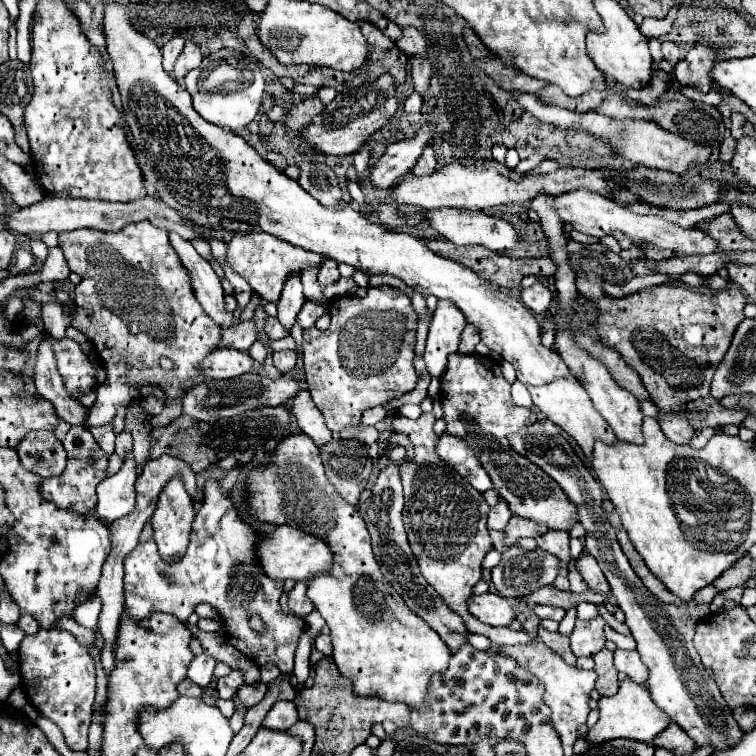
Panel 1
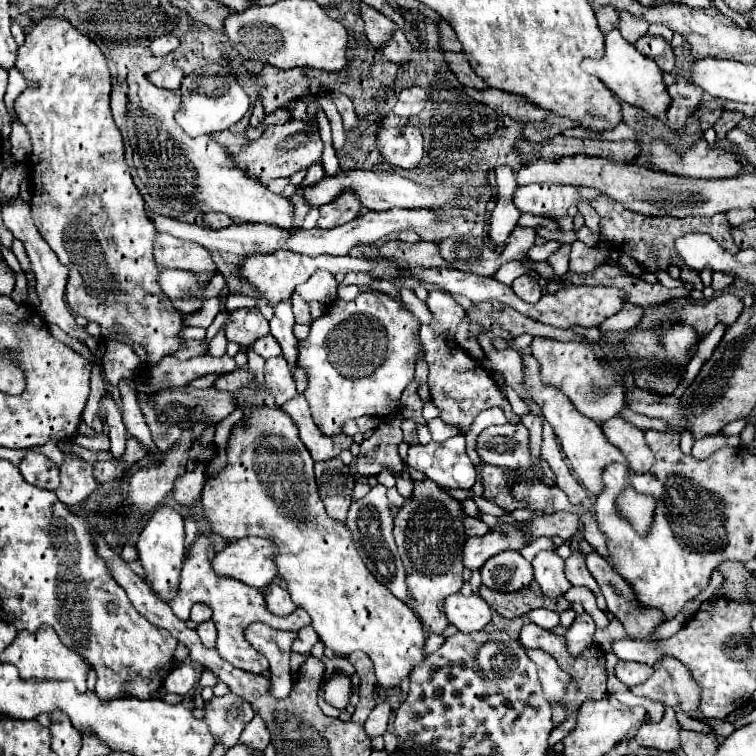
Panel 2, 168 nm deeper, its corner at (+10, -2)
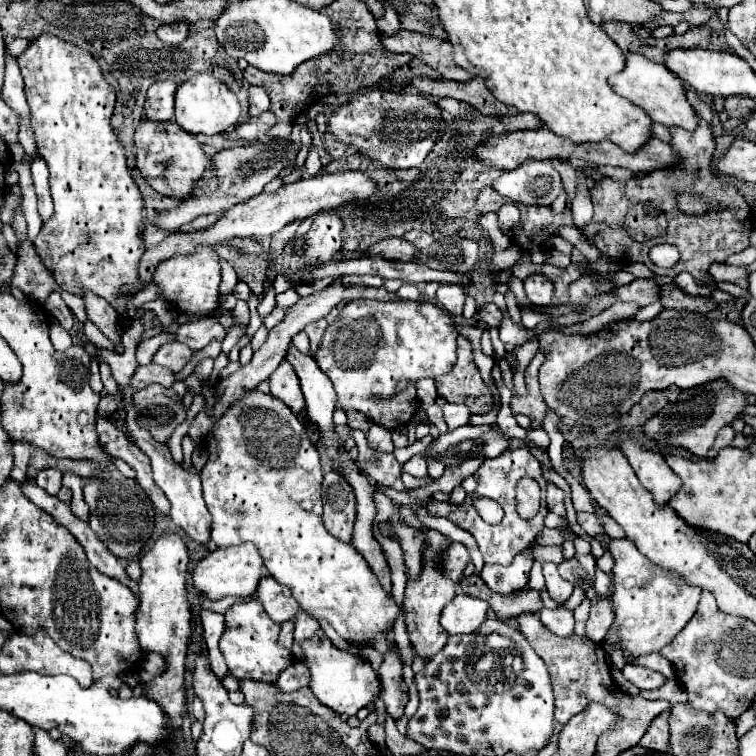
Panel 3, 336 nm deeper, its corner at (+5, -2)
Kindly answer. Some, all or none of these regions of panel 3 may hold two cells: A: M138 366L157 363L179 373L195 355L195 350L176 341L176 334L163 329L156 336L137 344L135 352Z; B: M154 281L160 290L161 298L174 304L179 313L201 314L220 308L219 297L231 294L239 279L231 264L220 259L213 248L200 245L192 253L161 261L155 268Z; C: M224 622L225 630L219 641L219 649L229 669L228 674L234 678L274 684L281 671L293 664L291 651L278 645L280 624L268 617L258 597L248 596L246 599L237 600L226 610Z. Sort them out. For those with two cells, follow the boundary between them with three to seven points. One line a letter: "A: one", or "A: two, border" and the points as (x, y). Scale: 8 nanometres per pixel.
A: two, border (175, 340), (165, 342), (153, 354), (151, 358), (153, 361)
B: two, border (220, 259), (218, 261), (221, 276), (218, 284), (220, 295)
C: one

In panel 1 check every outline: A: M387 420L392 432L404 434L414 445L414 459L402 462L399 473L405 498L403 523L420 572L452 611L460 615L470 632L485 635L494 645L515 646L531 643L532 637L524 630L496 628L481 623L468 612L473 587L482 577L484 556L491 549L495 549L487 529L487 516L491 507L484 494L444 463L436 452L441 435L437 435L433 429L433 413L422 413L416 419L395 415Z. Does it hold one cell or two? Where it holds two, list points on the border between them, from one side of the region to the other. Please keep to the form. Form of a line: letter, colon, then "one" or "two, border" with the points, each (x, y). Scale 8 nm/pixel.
A: one

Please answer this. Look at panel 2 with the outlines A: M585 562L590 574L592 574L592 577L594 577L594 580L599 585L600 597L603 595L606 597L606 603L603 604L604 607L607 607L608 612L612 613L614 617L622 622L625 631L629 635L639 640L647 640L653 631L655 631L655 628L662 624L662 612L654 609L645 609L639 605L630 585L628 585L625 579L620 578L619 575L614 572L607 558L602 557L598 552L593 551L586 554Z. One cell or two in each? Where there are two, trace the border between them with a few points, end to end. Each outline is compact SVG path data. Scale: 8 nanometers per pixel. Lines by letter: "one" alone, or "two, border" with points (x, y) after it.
A: one

